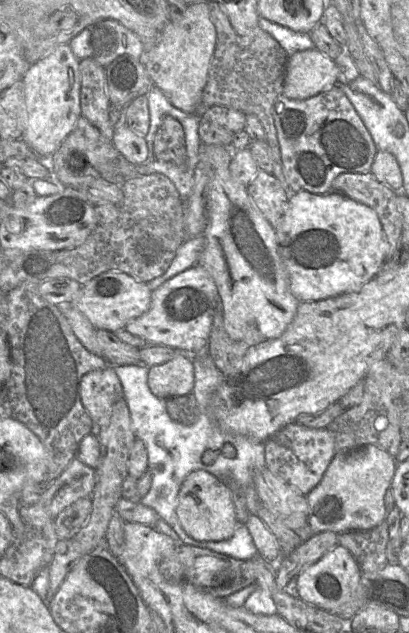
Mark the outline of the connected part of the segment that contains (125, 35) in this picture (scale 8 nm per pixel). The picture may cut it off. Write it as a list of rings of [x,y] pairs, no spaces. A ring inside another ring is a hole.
[[[112,19],[85,27],[68,45],[79,60],[90,58],[105,68],[121,55],[140,58],[145,49],[137,34]]]

